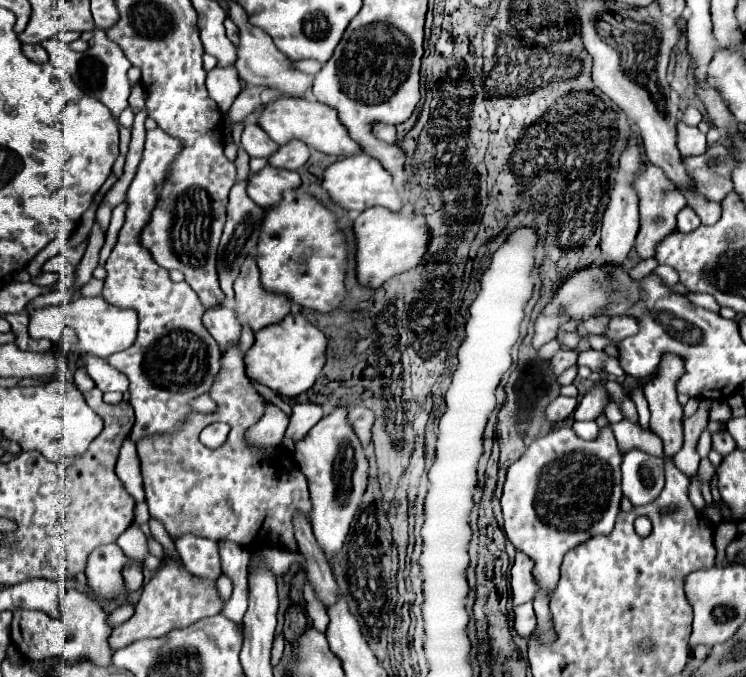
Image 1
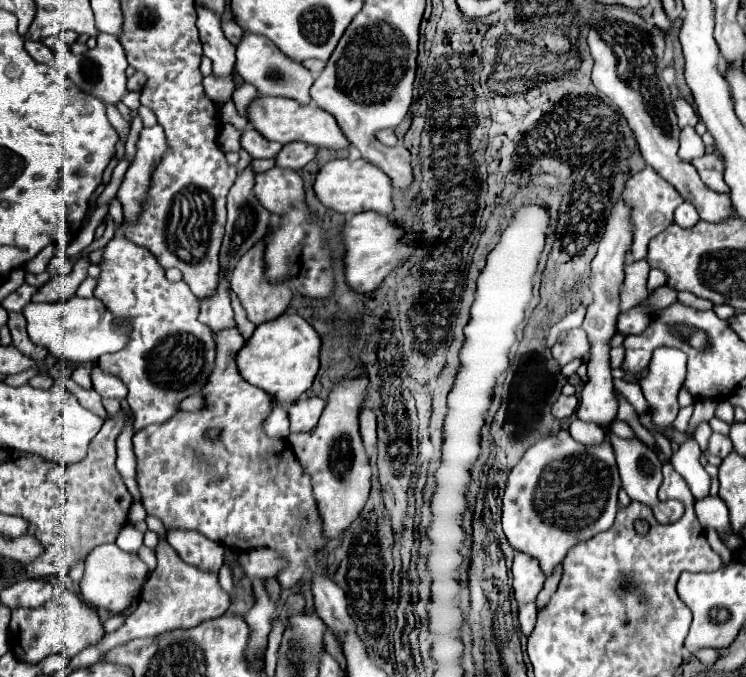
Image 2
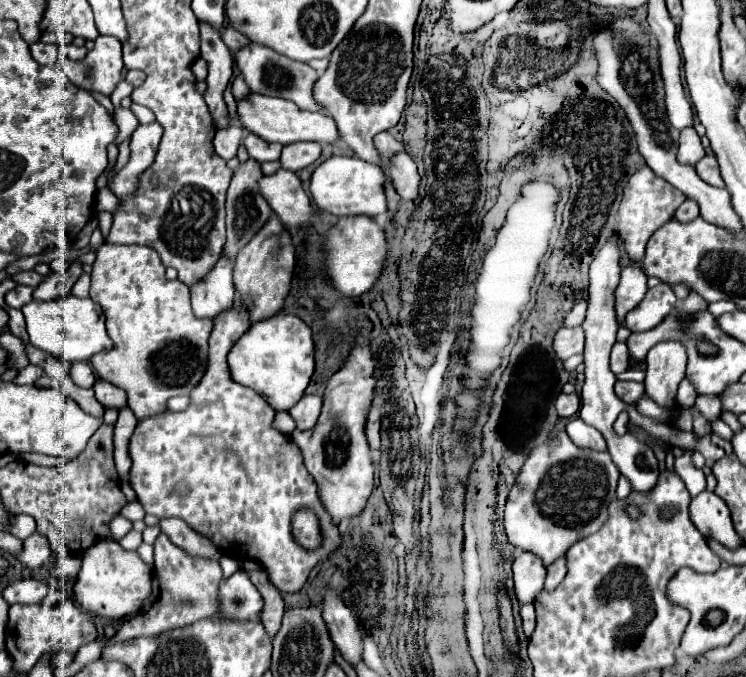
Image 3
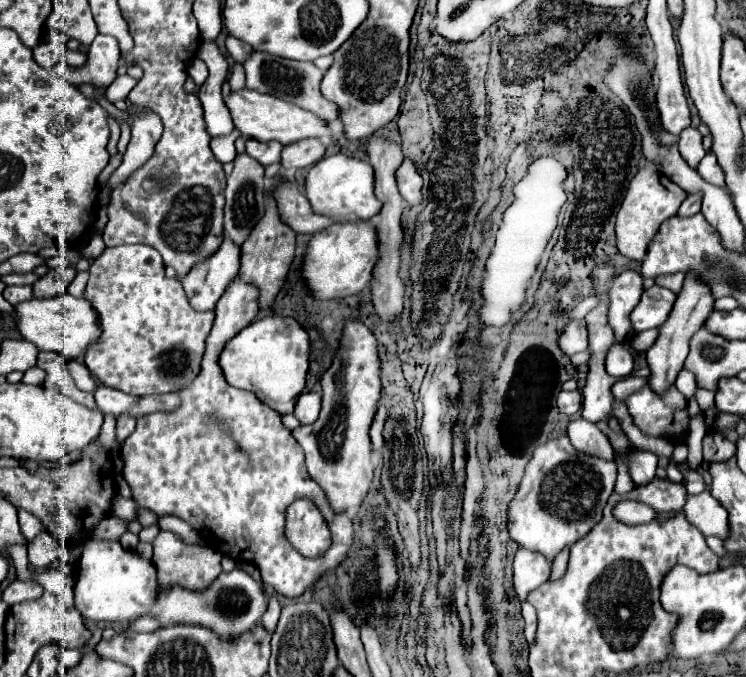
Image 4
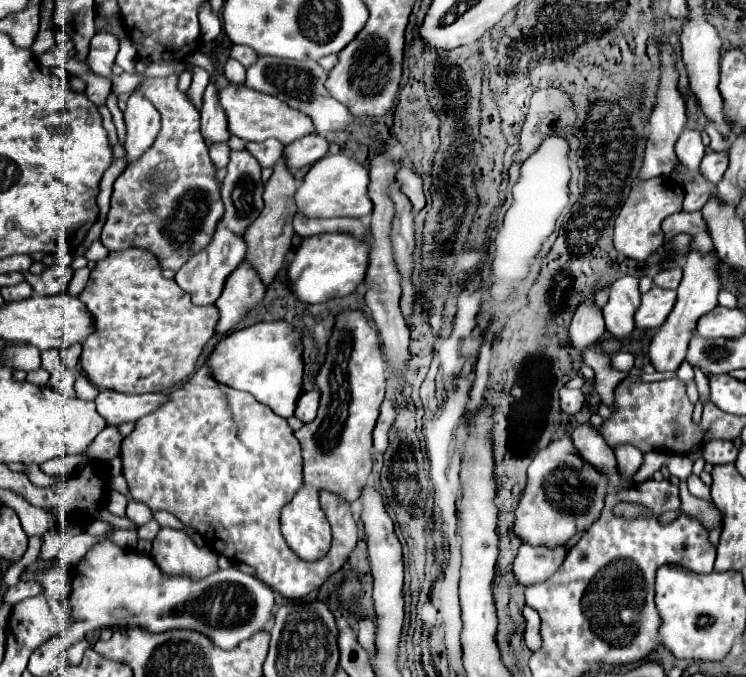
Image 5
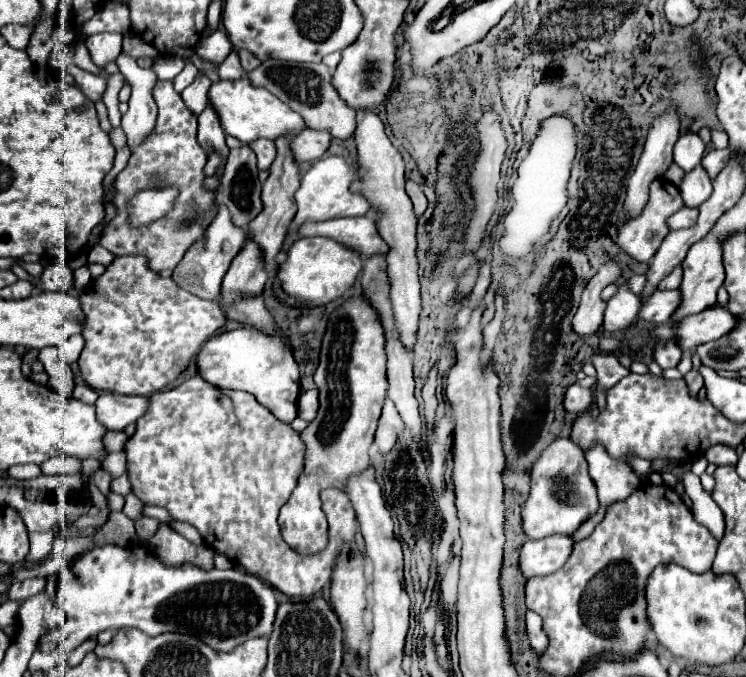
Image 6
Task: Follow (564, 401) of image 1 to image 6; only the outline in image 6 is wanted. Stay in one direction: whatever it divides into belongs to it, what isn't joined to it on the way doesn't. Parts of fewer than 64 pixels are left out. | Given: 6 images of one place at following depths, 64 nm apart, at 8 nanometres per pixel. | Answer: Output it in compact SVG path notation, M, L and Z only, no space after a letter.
M572 384L566 390L564 408L566 408L566 412L574 412L574 414L588 409L591 409L593 417L597 417L599 414L597 401L592 398L592 392L588 388L582 388L582 386L576 386L576 384Z

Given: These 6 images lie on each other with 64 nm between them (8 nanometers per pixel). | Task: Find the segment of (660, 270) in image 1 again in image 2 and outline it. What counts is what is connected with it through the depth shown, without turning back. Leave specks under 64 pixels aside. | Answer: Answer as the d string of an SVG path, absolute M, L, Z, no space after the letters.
M658 268L650 270L650 278L648 278L648 290L656 290L660 286L664 286L668 282L668 276L664 276L664 272L660 272Z

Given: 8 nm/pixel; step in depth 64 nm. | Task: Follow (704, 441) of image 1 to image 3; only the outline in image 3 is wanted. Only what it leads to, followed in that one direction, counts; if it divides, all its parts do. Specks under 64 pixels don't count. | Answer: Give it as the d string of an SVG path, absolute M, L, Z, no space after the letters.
M694 412L694 436L702 438L706 434L710 434L710 422L706 418L702 418L700 414Z

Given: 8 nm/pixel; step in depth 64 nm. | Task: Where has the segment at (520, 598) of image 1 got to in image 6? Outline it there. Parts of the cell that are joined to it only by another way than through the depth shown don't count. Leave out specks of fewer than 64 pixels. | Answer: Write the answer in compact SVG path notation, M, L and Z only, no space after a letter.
M550 536L544 540L528 540L520 550L520 572L526 578L548 576L556 572L572 552L570 536Z

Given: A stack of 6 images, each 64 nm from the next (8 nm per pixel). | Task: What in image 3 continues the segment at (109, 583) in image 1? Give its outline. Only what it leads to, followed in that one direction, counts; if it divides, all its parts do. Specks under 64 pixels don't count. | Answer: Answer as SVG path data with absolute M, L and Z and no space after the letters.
M102 540L84 552L74 594L84 610L120 620L122 616L132 616L142 608L150 594L150 580L152 568L144 564L136 552L126 552L116 540Z

